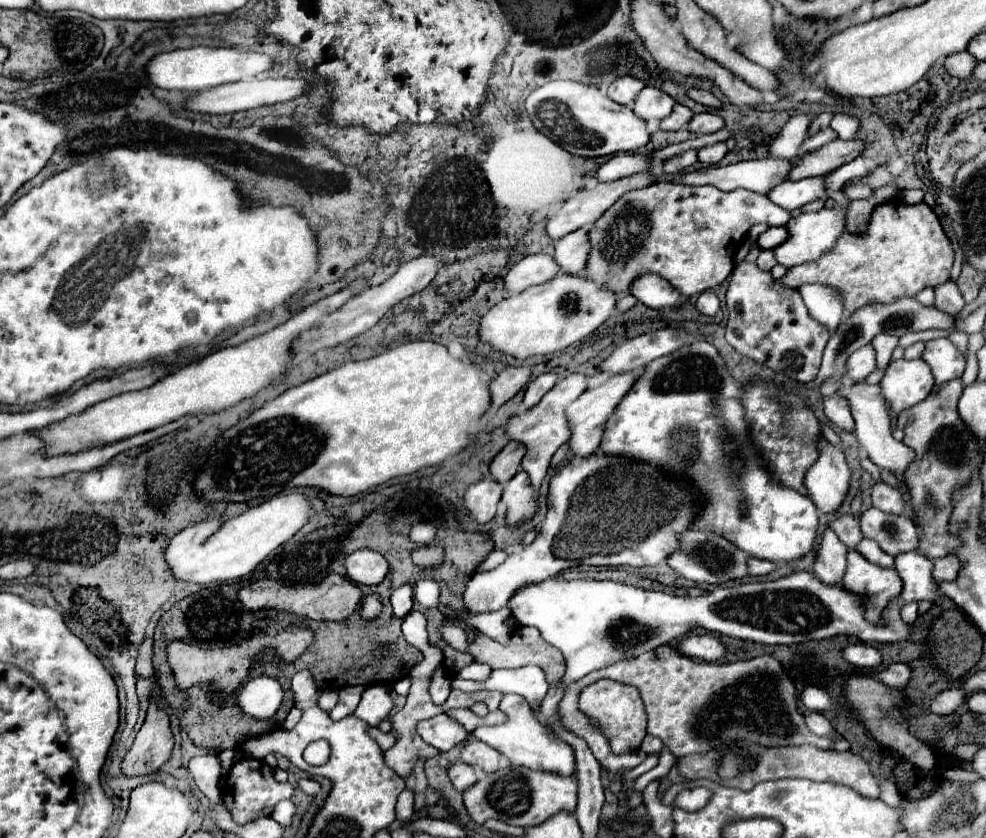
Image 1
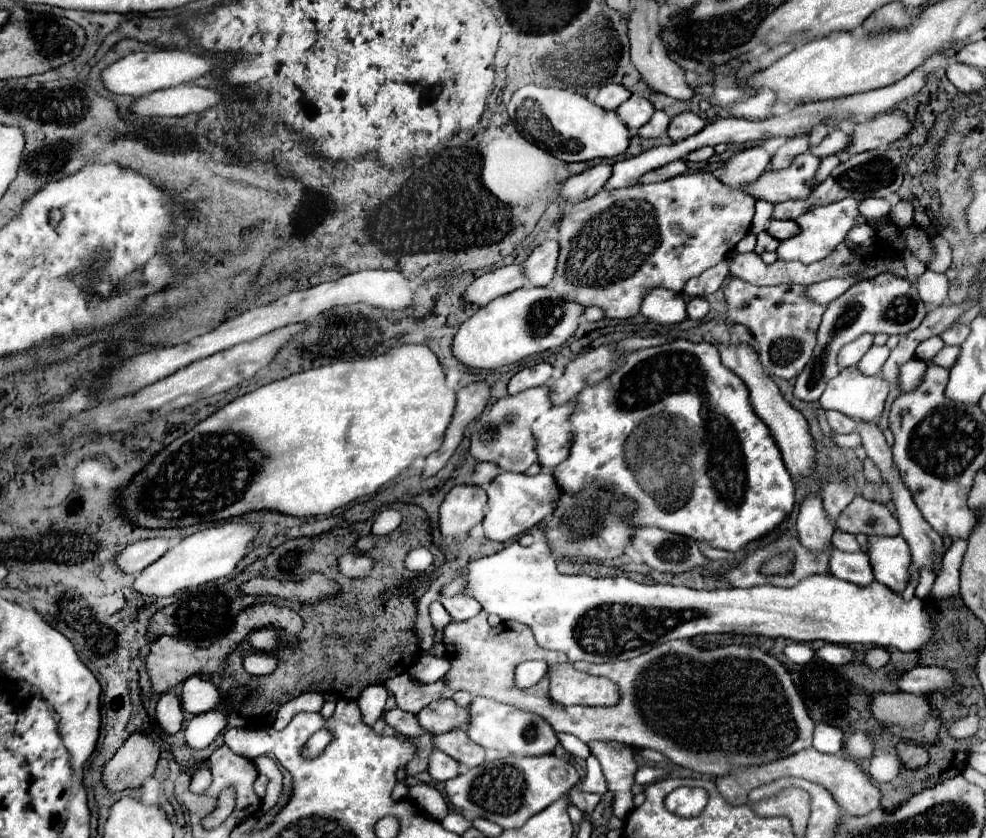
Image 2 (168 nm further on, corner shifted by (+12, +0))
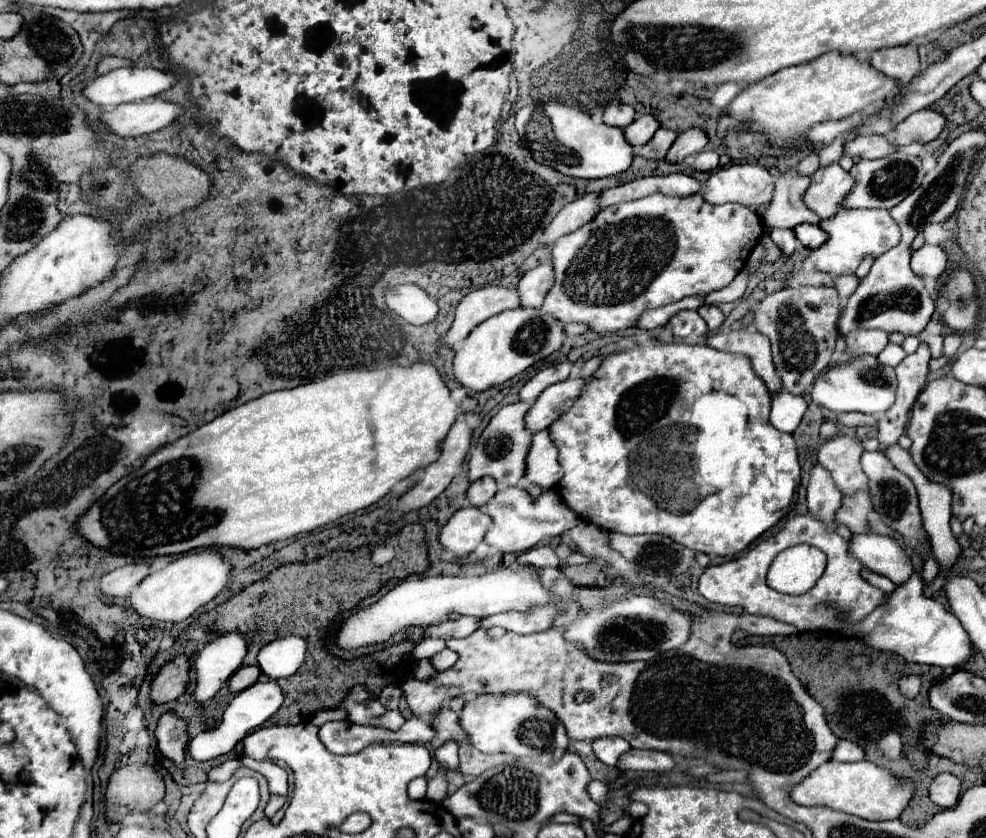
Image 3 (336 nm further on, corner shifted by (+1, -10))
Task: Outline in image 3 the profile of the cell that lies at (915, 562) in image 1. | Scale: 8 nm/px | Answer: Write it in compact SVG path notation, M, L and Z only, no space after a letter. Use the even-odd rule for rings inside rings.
M852 534L850 554L868 570L888 576L896 586L906 582L912 574L912 564L900 544L890 536L880 534Z

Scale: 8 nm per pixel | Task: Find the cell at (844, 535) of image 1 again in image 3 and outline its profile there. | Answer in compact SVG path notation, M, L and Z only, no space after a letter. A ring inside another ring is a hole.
M836 434L820 446L818 462L832 474L842 494L854 494L866 490L866 474L860 466L860 454L864 452L860 440L850 434Z

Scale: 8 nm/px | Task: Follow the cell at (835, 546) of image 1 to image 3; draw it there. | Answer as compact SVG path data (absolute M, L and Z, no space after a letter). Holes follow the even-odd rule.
M816 464L810 472L810 484L808 484L810 514L828 524L830 528L834 528L832 520L840 504L842 504L842 492L838 492L834 480L830 480L830 472L826 472L822 464Z

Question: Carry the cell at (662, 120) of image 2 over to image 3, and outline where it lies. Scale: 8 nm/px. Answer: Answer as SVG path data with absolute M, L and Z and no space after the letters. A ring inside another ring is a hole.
M658 128L658 132L652 136L652 140L648 144L644 144L638 154L644 156L644 158L652 158L652 160L664 160L666 152L670 150L670 146L676 140L676 136L678 134L674 130Z

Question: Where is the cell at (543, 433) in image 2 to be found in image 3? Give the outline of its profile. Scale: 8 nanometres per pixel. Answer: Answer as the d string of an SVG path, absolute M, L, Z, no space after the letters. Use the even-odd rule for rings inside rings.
M546 430L536 432L526 456L526 480L550 490L558 484L560 478L562 468L558 464L558 448Z

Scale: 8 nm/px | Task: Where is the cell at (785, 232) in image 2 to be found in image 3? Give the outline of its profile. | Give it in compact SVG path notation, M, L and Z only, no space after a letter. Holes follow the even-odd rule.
M800 224L798 228L794 228L796 232L796 238L806 246L806 248L820 248L828 236L826 232L822 232L822 228L818 224Z

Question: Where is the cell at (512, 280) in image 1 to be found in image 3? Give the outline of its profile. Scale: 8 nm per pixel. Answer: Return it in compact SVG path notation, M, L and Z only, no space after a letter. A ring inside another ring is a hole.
M484 286L480 290L472 290L466 294L458 308L456 308L456 318L446 334L440 336L440 344L448 348L456 348L474 326L484 322L486 318L500 314L502 310L518 308L518 292L514 288L504 288L504 286Z

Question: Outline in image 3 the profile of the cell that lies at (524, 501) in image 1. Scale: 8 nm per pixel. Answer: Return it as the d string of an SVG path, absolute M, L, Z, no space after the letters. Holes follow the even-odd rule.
M518 486L496 492L496 496L484 506L484 512L492 518L492 528L486 532L484 542L500 552L524 552L544 544L548 538L568 532L580 522L580 518L566 506L556 490L548 490L540 494L540 498L532 498L524 488Z

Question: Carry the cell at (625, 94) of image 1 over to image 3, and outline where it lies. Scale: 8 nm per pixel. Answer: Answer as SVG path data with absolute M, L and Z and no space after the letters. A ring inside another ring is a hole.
M610 104L604 110L604 124L614 128L626 128L636 118L636 110L626 104Z

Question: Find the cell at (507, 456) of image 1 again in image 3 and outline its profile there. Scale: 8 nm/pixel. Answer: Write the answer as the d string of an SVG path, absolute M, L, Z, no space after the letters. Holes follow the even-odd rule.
M484 476L482 480L476 480L468 486L466 490L466 498L470 502L470 506L476 506L476 508L482 508L488 504L488 500L496 494L496 482L488 476Z

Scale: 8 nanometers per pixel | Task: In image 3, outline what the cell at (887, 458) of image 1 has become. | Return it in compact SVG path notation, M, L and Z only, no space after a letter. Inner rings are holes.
M854 356L844 364L828 368L822 376L814 380L810 398L814 404L832 410L832 412L866 412L880 414L894 404L896 394L896 376L894 368L880 364L876 356Z

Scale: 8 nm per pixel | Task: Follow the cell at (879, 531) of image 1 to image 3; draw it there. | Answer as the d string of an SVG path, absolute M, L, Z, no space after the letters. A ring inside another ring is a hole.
M854 492L854 496L842 498L842 508L838 508L836 520L846 524L852 532L868 532L868 512L872 510L872 502L868 492Z

